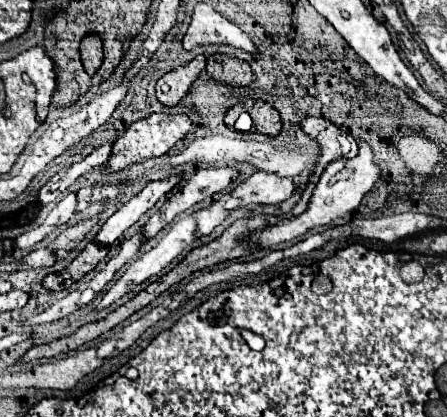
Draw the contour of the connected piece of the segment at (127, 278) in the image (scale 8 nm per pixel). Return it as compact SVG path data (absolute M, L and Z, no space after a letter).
M182 217L174 225L170 225L168 233L152 247L148 253L140 255L136 261L128 265L128 269L120 275L120 279L104 293L102 301L96 305L96 311L110 307L116 299L134 291L136 285L156 277L170 261L174 261L190 243L194 243L194 217Z

